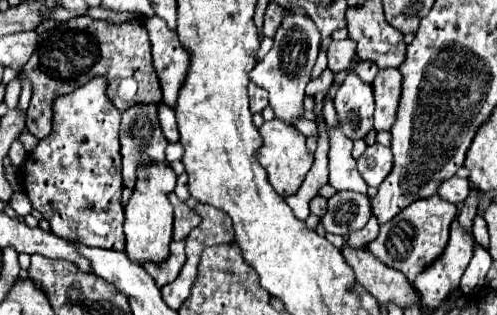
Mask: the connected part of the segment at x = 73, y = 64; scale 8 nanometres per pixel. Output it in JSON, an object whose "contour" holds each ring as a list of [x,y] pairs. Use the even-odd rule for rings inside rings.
{"contour":[[[75,17],[39,35],[39,45],[23,65],[19,79],[29,79],[33,87],[31,105],[27,109],[27,131],[37,139],[51,133],[51,111],[53,101],[61,95],[75,91],[93,77],[107,79],[107,97],[119,111],[129,109],[137,103],[157,103],[161,101],[161,85],[151,61],[151,43],[147,29],[139,21],[127,21],[121,25],[107,25],[105,21],[93,21],[89,17]],[[125,77],[133,77],[139,85],[135,97],[127,103],[119,97],[117,87]]]}

